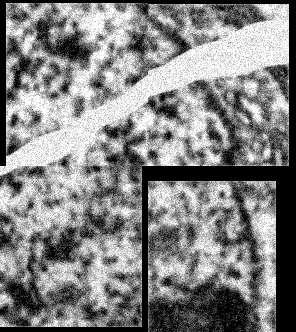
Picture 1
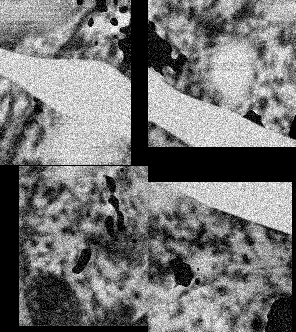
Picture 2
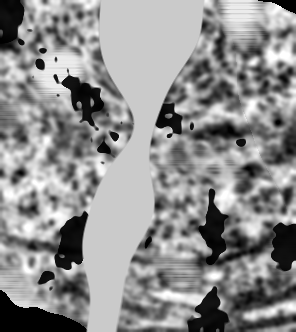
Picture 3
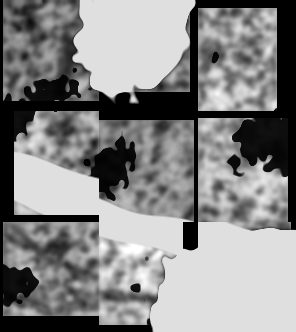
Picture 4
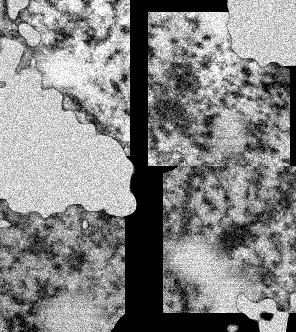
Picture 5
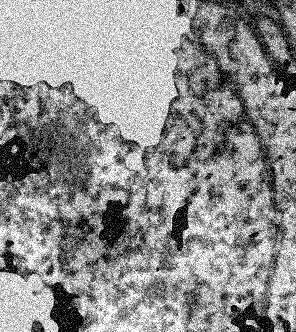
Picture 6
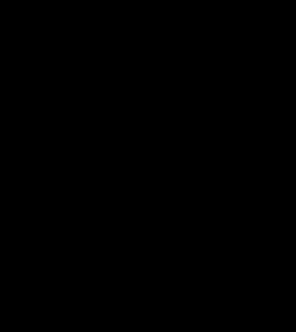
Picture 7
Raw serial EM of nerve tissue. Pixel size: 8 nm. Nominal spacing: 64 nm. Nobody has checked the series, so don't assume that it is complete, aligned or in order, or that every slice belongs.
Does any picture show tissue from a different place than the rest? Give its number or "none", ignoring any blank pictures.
none

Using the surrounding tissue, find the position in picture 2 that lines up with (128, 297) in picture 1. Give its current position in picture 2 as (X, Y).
(172, 313)

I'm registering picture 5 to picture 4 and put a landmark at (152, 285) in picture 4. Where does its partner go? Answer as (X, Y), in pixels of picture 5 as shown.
(84, 87)

